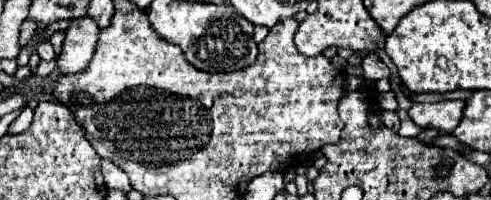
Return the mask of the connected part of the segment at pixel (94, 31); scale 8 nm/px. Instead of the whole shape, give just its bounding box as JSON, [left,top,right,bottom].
[58,17,98,75]

